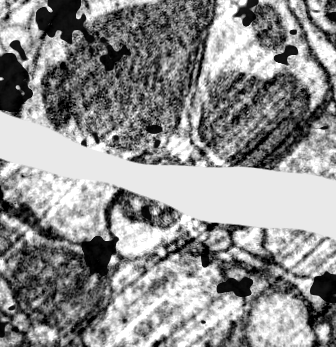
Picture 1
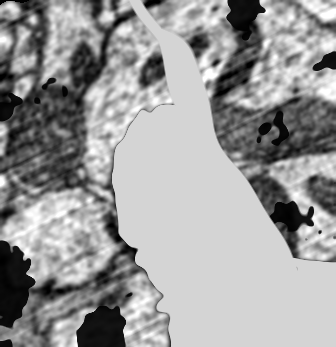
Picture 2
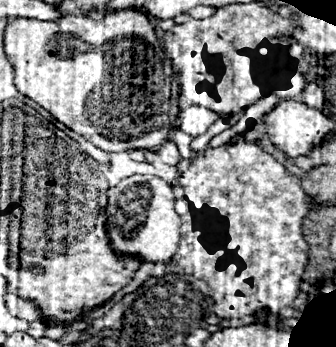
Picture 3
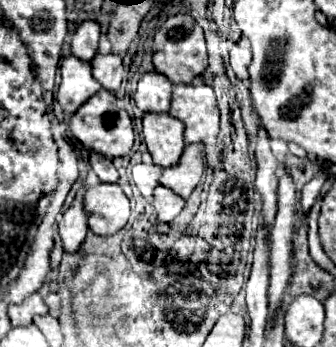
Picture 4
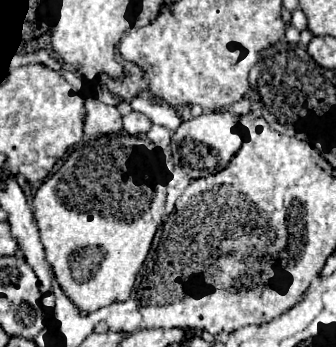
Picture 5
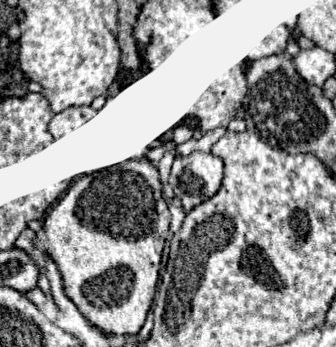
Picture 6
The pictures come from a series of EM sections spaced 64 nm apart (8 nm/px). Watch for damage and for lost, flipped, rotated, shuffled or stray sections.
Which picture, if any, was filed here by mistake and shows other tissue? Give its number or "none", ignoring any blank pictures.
4

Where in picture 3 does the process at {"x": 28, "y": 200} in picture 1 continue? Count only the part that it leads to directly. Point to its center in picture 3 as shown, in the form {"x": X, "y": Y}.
{"x": 34, "y": 204}

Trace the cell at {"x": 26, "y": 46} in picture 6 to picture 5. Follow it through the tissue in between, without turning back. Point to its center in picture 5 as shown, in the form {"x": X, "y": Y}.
{"x": 90, "y": 13}

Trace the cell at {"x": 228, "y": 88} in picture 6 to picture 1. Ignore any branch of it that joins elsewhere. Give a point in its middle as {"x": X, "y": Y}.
{"x": 166, "y": 308}

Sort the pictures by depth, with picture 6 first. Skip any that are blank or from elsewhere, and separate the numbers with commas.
6, 2, 5, 1, 3

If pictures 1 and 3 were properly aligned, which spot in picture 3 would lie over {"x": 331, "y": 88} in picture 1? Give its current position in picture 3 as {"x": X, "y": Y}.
{"x": 144, "y": 16}

